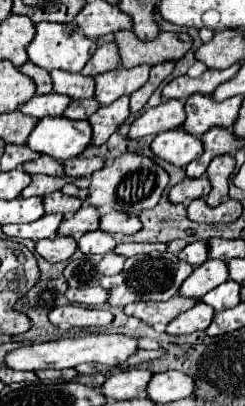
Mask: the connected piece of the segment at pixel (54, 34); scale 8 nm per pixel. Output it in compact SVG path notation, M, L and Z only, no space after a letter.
M75 22L69 24L35 24L35 38L27 46L27 56L39 68L81 72L93 56L97 44L83 36Z

